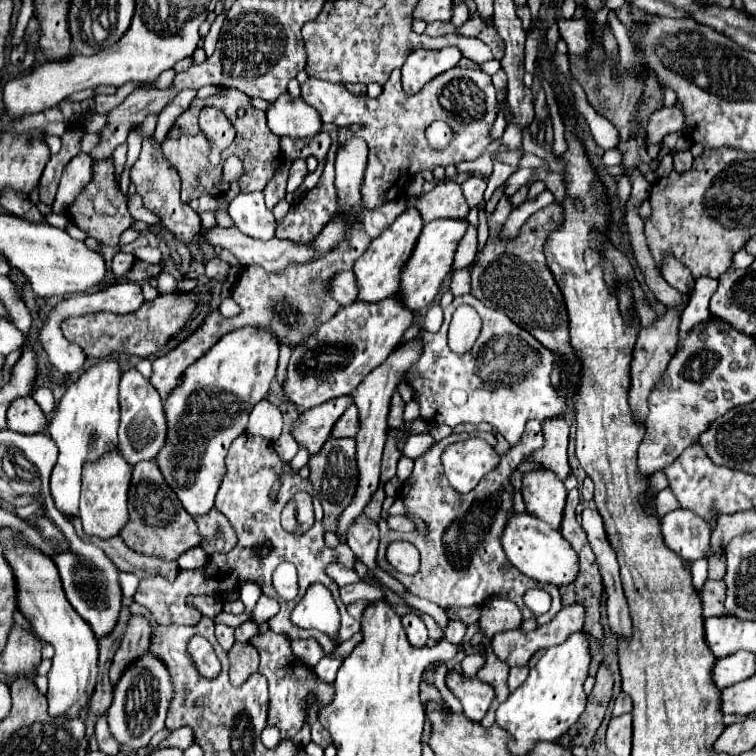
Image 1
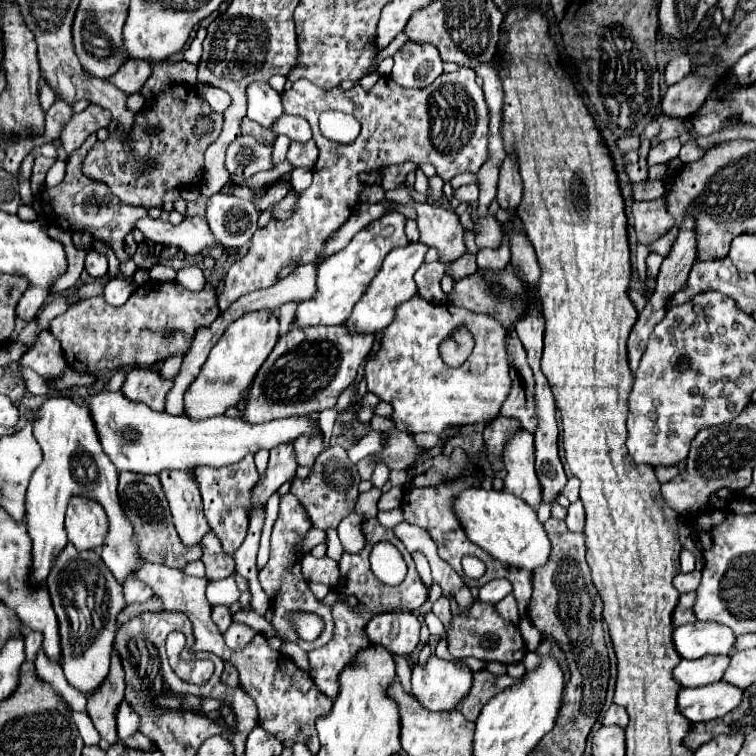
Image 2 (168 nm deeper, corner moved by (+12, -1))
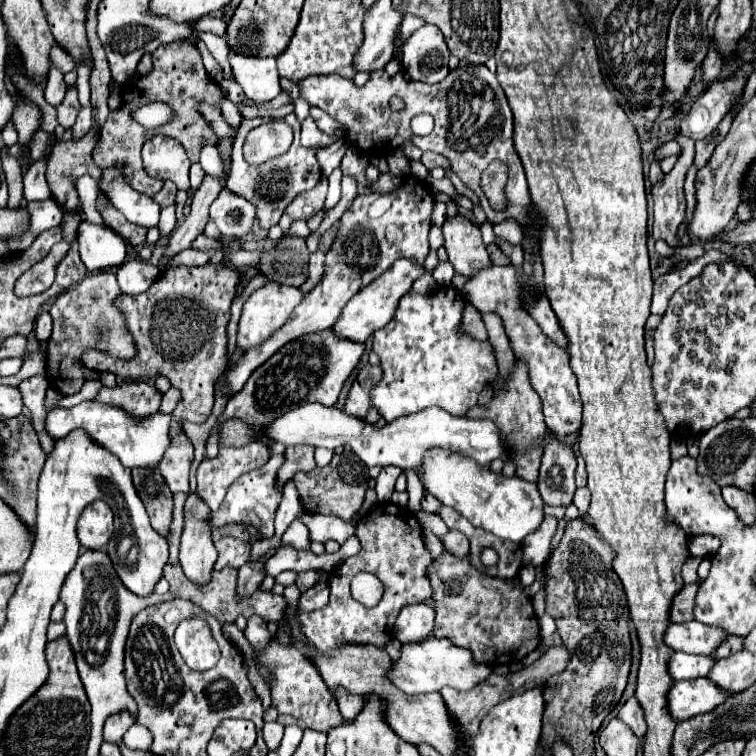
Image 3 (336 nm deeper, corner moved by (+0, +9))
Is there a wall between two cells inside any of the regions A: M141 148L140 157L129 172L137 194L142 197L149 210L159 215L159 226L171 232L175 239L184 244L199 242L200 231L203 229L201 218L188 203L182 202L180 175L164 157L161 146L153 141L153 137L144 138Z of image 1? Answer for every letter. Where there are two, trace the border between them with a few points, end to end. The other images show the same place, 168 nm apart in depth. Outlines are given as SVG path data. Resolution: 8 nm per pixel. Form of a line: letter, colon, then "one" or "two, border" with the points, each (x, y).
A: one

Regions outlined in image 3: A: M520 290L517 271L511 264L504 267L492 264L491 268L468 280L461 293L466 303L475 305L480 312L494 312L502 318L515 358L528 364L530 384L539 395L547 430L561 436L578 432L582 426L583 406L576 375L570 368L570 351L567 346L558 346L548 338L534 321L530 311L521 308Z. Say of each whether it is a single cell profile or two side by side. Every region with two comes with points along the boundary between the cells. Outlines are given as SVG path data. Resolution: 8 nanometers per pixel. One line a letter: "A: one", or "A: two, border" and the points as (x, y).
A: one

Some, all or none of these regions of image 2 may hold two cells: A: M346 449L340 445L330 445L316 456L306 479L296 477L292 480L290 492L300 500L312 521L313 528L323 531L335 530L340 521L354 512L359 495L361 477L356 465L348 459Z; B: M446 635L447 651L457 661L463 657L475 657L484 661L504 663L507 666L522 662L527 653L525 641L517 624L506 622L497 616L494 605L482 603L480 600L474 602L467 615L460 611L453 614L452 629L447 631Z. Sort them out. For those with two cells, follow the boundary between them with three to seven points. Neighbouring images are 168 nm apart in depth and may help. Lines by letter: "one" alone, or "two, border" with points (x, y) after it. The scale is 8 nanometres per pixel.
A: one
B: one

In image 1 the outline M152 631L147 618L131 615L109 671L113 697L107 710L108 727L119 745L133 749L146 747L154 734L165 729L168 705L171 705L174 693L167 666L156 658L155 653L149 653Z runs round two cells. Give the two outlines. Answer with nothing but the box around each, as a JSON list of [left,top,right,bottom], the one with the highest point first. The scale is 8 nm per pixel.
[[109,615,152,687],[107,653,174,748]]

